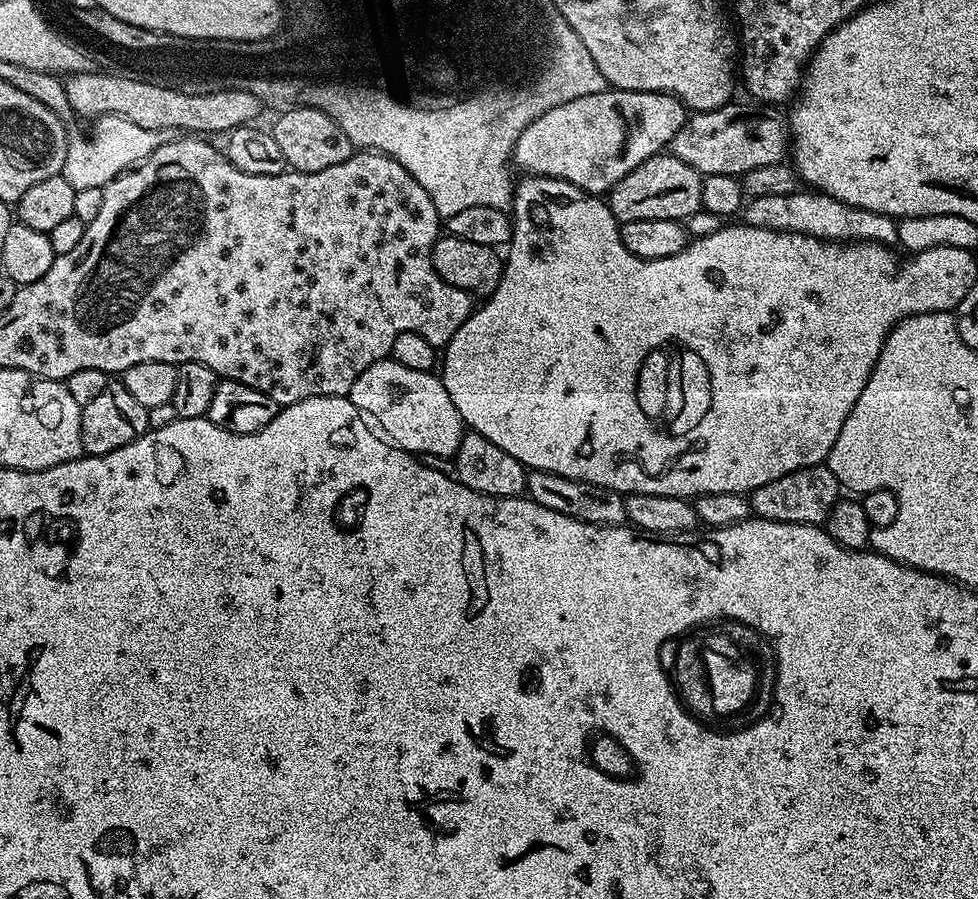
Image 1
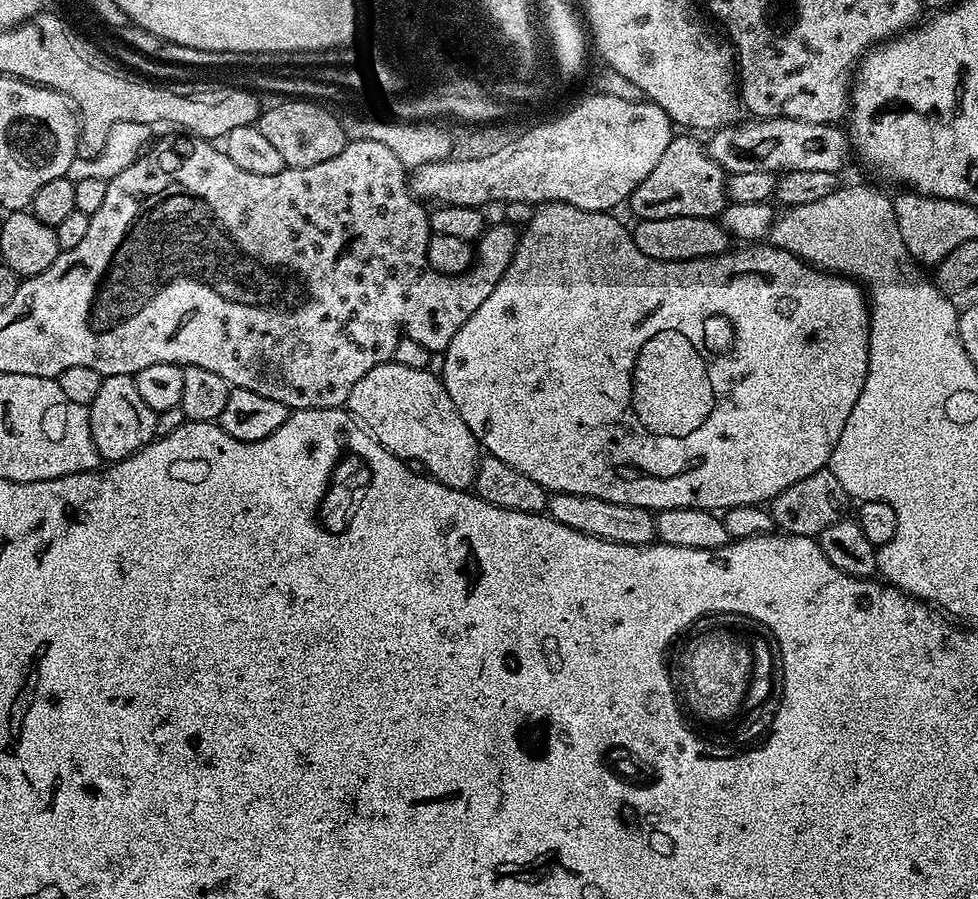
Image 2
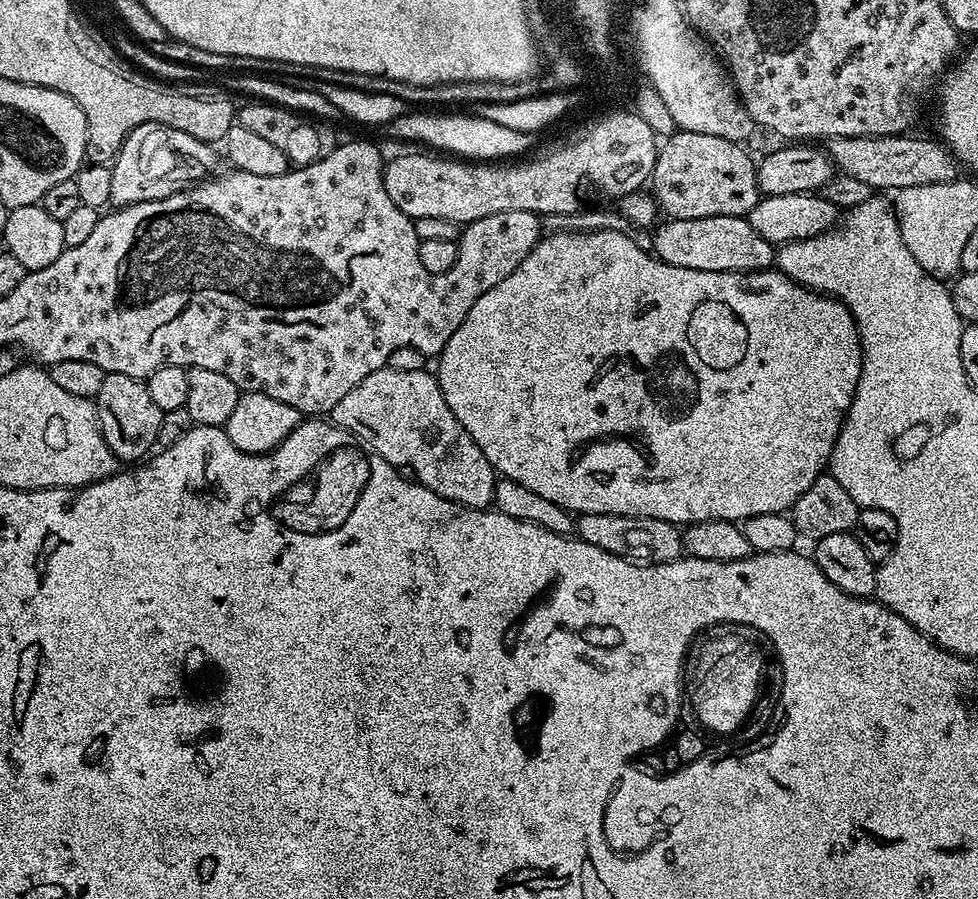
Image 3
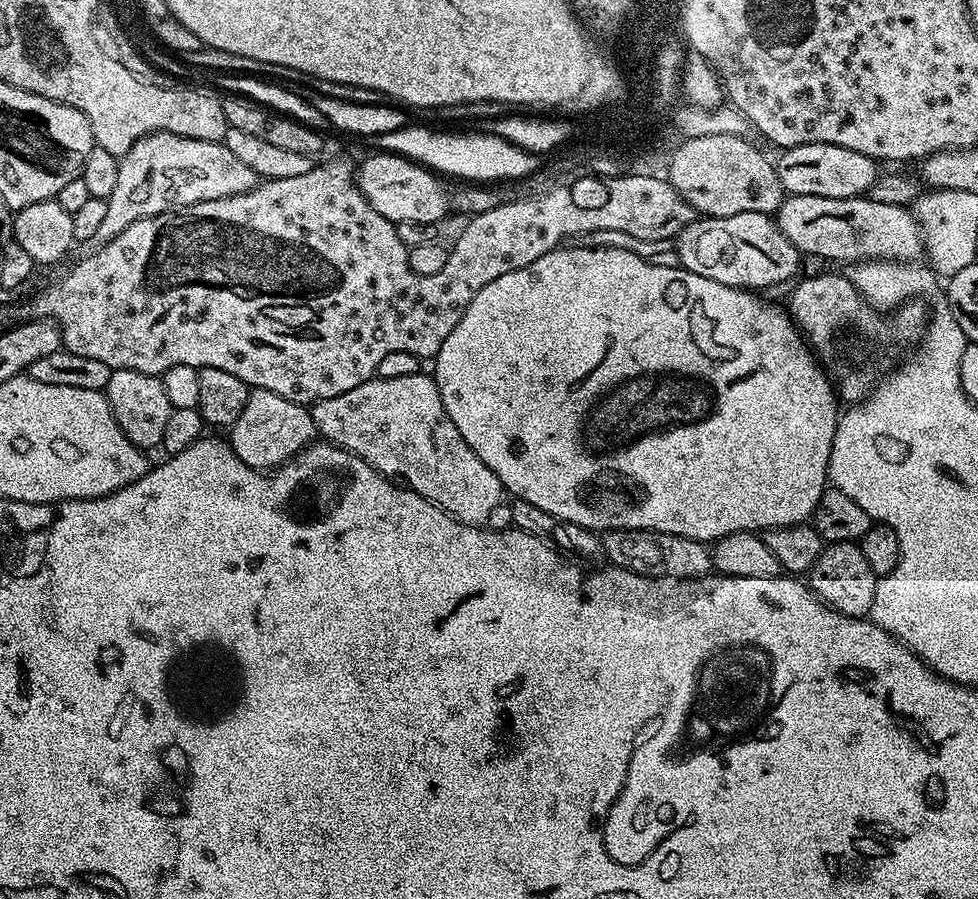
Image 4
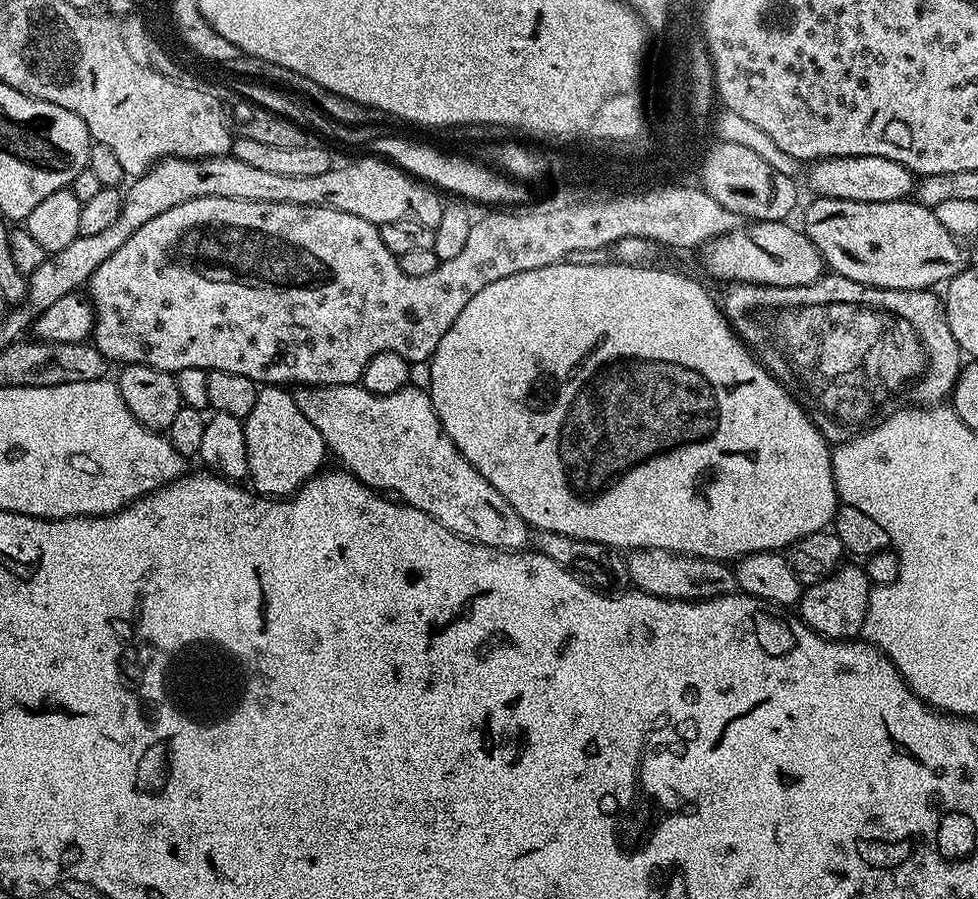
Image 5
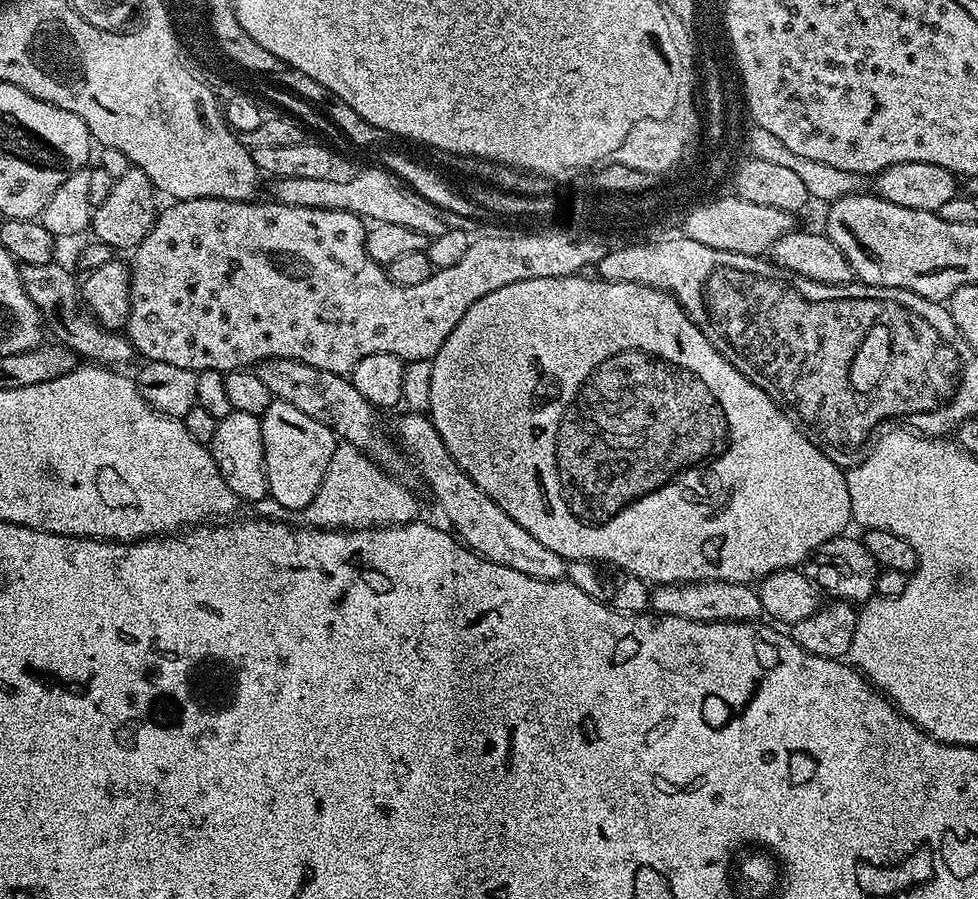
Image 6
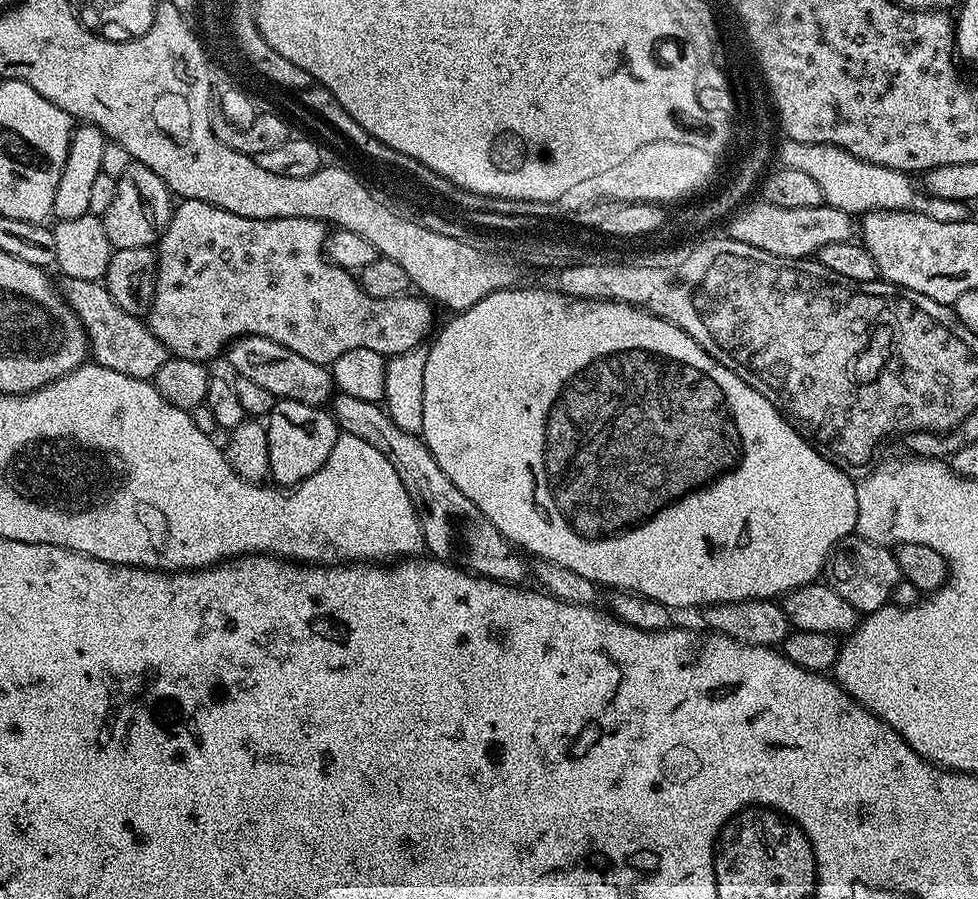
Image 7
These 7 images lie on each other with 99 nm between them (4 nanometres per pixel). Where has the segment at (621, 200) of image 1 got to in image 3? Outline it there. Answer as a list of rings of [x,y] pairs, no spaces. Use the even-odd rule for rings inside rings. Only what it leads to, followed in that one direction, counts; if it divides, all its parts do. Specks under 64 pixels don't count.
[[[673,131],[659,145],[650,181],[650,192],[656,198],[659,211],[674,220],[747,217],[762,193],[756,177],[757,161],[751,160],[744,148],[747,147],[737,141],[718,138],[714,134]]]

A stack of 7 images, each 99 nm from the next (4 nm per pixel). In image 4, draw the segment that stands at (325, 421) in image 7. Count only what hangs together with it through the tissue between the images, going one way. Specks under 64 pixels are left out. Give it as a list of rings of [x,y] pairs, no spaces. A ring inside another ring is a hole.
[[[254,388],[248,393],[246,407],[242,409],[238,422],[232,424],[230,435],[232,449],[242,462],[246,462],[246,466],[275,470],[313,443],[318,433],[312,413],[305,405],[290,402],[271,390]]]

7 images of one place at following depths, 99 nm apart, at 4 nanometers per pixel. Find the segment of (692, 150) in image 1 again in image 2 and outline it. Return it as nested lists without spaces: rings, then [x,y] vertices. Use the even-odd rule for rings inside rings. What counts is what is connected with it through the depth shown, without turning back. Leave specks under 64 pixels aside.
[[[781,116],[744,118],[725,128],[718,128],[707,137],[706,147],[714,162],[718,162],[728,174],[747,174],[754,170],[766,170],[777,174],[794,170],[826,170],[840,174],[848,164],[848,156],[850,160],[850,141],[843,127],[818,122],[802,122],[798,118]]]

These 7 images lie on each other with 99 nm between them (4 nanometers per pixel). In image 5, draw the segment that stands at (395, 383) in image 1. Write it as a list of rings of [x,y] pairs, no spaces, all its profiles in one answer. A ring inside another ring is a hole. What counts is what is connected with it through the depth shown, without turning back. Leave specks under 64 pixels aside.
[[[306,384],[292,392],[298,410],[322,434],[324,447],[341,460],[343,467],[359,478],[367,488],[384,494],[395,494],[403,503],[414,506],[430,518],[437,520],[446,530],[482,546],[501,548],[507,552],[519,552],[530,544],[530,529],[524,519],[470,466],[470,462],[454,446],[451,438],[444,433],[442,422],[432,405],[432,398],[422,388],[411,386],[394,390],[394,394],[370,394],[360,384],[342,386],[318,386]]]

